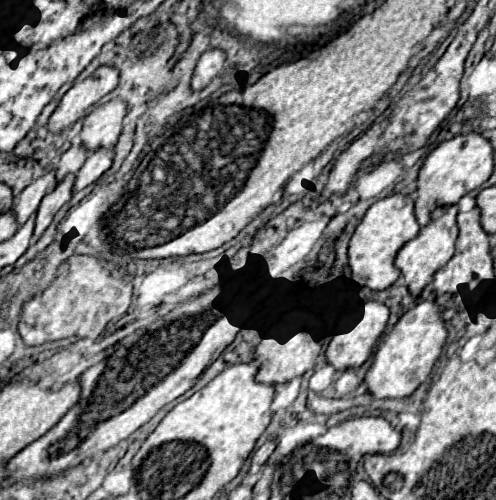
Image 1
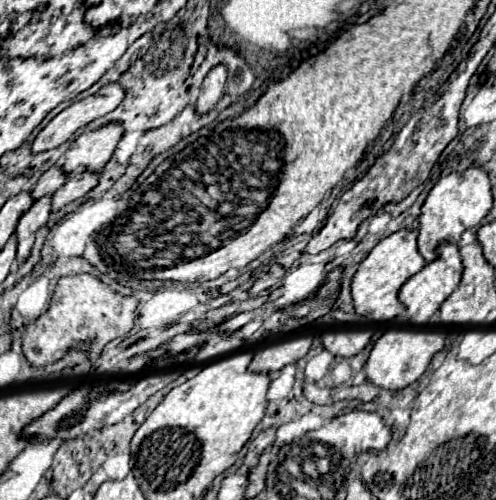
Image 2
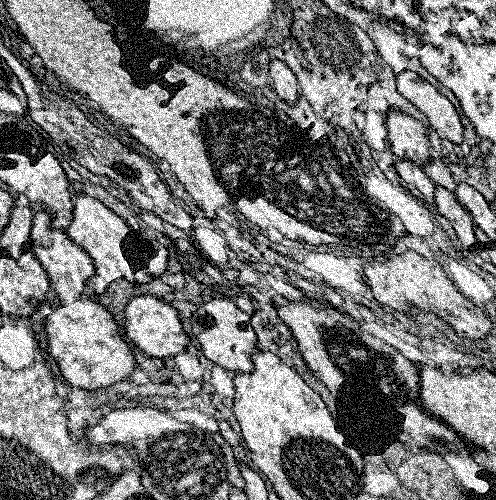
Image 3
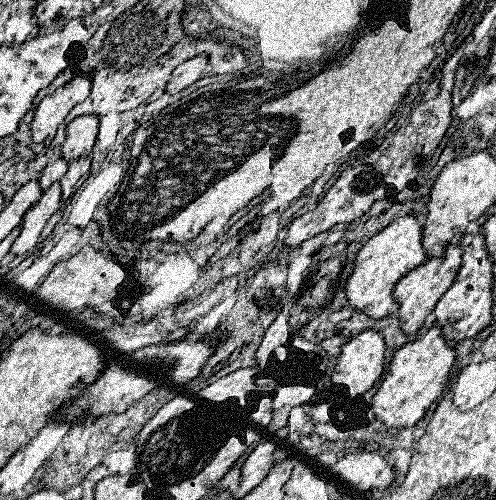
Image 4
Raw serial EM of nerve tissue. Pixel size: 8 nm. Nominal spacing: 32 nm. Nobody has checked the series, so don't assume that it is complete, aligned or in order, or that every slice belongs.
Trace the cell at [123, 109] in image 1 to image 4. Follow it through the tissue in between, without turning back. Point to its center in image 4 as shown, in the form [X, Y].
[82, 131]

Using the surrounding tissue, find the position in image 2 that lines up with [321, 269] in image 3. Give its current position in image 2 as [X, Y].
[184, 306]

